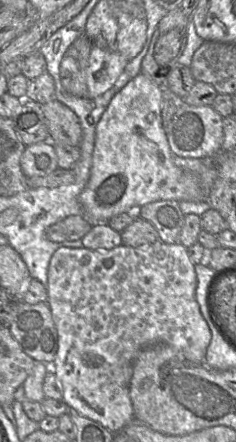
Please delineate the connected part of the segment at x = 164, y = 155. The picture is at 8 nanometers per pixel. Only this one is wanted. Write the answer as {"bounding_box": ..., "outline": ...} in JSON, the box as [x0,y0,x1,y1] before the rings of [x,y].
{"bounding_box":[79,74,206,225],"outline":[[[138,74],[135,78],[129,81],[119,92],[117,92],[111,99],[108,107],[102,114],[100,120],[95,126],[95,142],[93,150],[93,160],[90,173],[90,179],[87,186],[84,188],[79,196],[79,201],[82,206],[83,216],[89,220],[92,225],[106,223],[110,218],[128,212],[131,207],[141,207],[145,204],[160,201],[160,200],[176,200],[180,201],[206,201],[206,189],[203,187],[199,179],[190,171],[177,166],[173,159],[173,152],[170,149],[169,142],[162,122],[161,115],[161,102],[162,102],[162,88],[155,83],[152,79],[144,74]]]}

